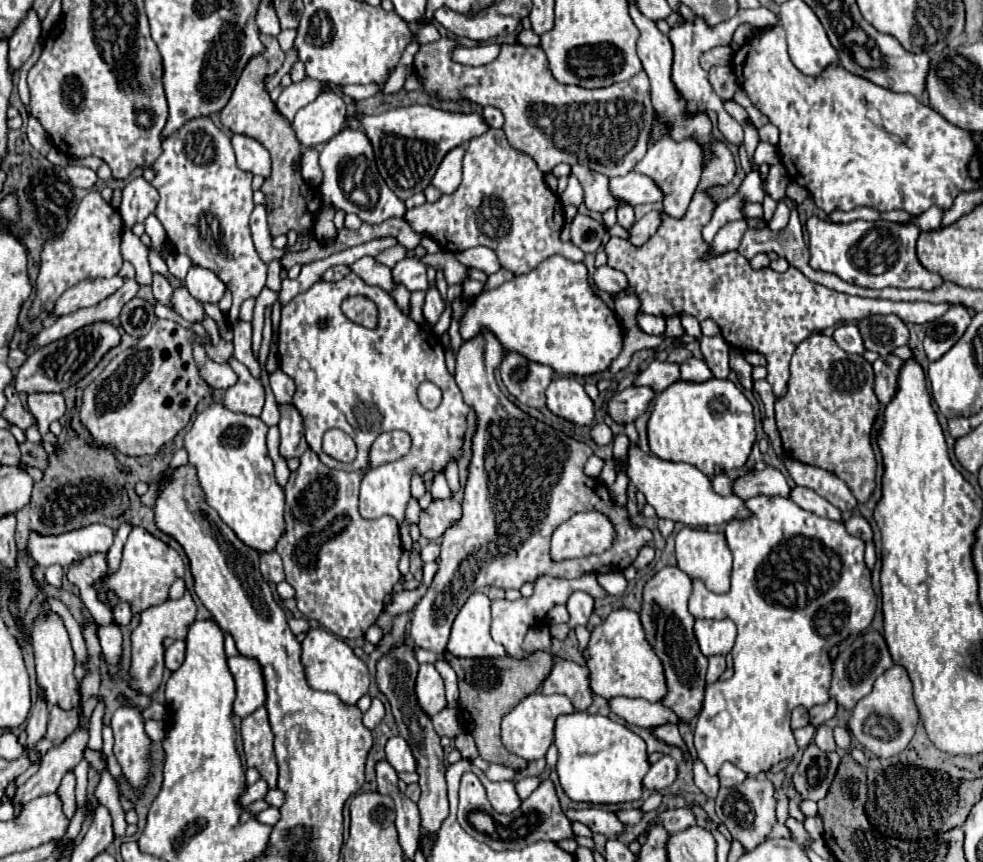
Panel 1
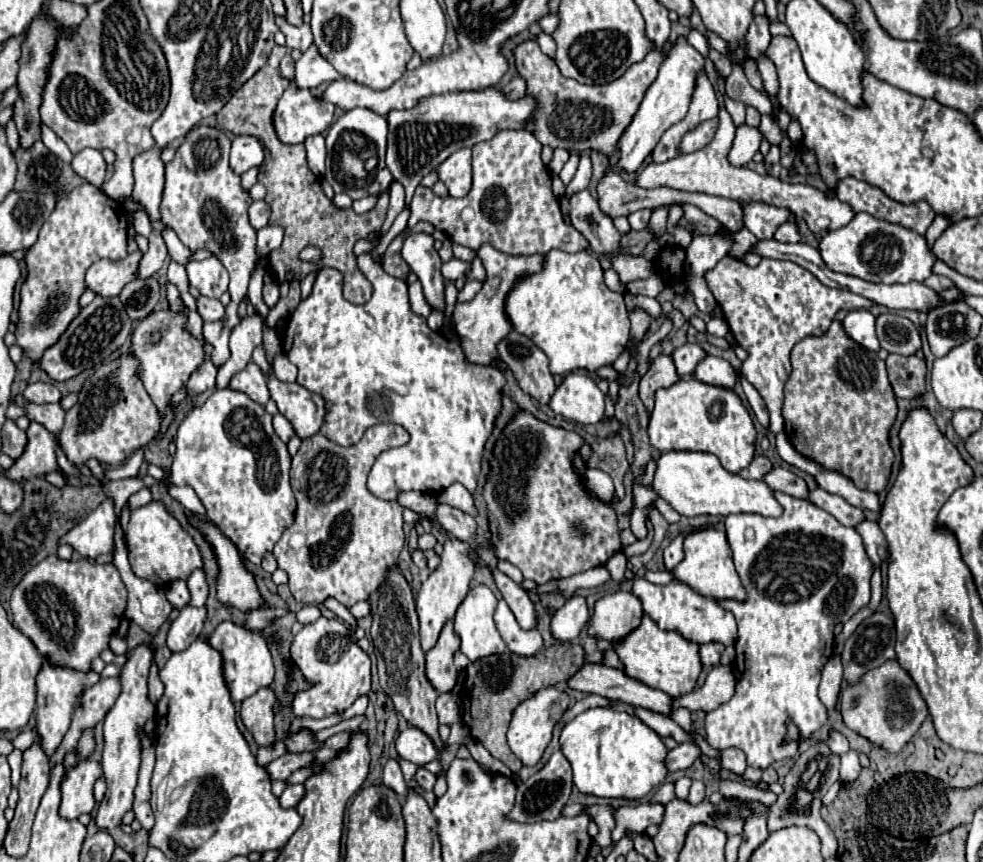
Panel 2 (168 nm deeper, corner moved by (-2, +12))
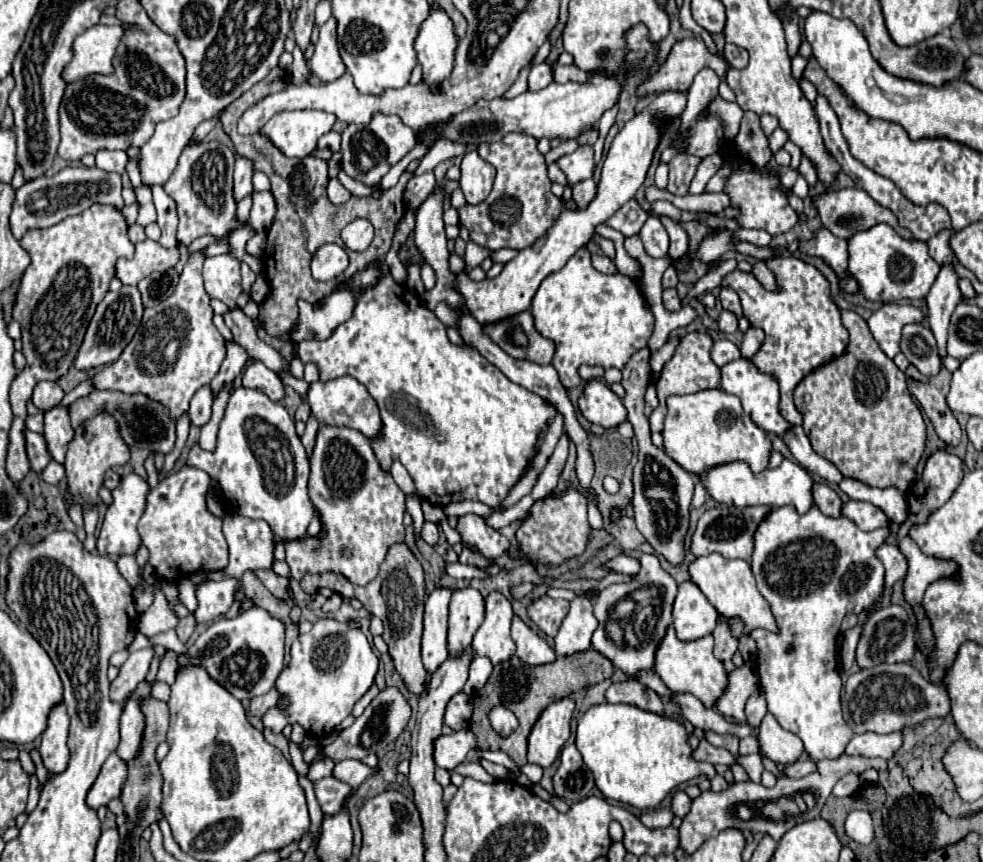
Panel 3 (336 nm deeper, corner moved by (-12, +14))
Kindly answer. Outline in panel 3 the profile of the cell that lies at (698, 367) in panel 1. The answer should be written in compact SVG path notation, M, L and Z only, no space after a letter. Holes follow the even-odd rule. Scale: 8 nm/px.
M741 357L741 359L729 361L727 365L723 365L721 367L721 385L719 387L723 391L731 393L731 395L737 395L741 399L741 405L743 405L745 413L749 413L753 417L753 421L757 425L761 425L761 429L777 433L777 435L781 435L785 429L789 429L789 423L781 417L779 409L777 409L777 405L779 405L777 381L773 381L773 377L769 377L769 375L759 373L749 359Z

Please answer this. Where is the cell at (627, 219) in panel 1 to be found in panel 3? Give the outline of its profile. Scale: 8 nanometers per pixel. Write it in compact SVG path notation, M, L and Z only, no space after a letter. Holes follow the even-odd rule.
M649 215L643 229L639 231L639 237L643 241L647 255L651 255L651 257L665 257L667 255L669 235L657 215Z

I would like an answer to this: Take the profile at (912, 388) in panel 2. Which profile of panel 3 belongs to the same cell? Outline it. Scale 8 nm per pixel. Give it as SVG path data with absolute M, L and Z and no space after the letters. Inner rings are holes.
M909 365L905 371L907 389L931 419L939 439L955 447L961 439L961 429L945 401L945 395L949 391L949 377L951 373L945 367L941 367L937 375L923 375L915 365Z

